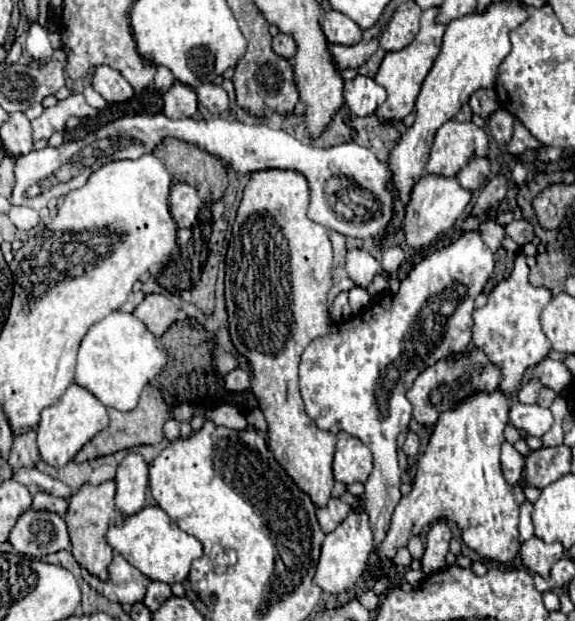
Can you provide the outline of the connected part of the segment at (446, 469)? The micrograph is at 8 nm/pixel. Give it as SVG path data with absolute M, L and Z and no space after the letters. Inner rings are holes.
M500 391L468 397L454 411L438 417L428 447L416 465L418 479L414 477L412 491L396 505L384 541L368 557L366 569L372 581L380 577L382 563L394 561L396 549L406 547L408 539L420 535L424 525L430 525L436 517L456 523L464 543L480 557L494 563L512 563L516 559L520 549L518 503L500 471L500 445L506 423L508 401Z

